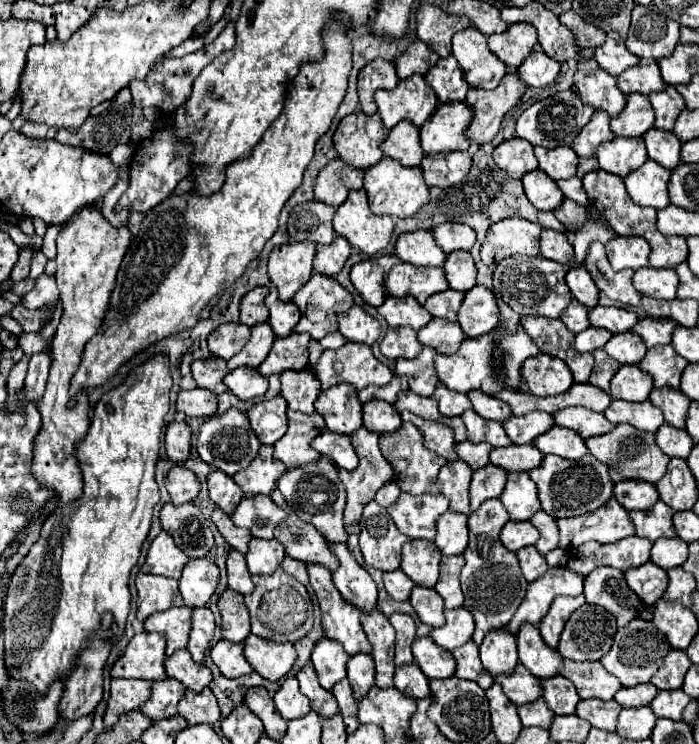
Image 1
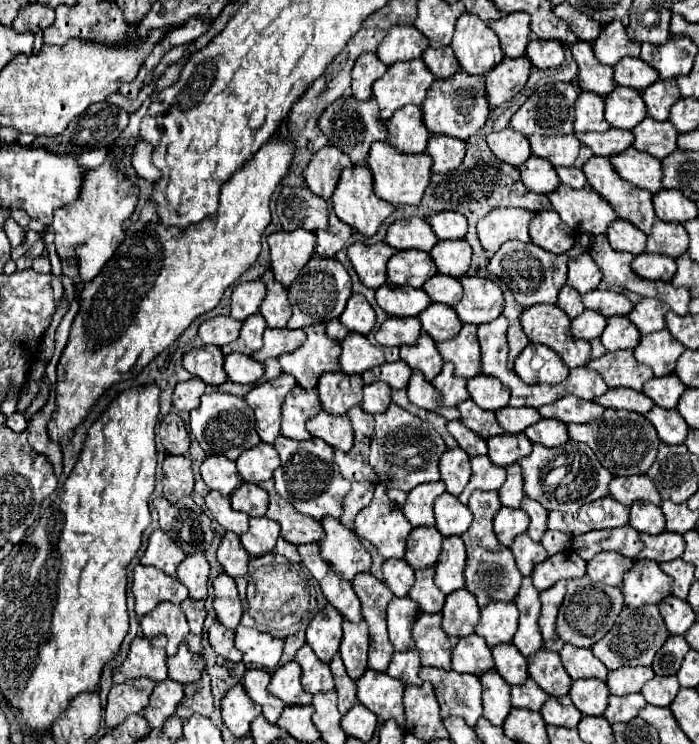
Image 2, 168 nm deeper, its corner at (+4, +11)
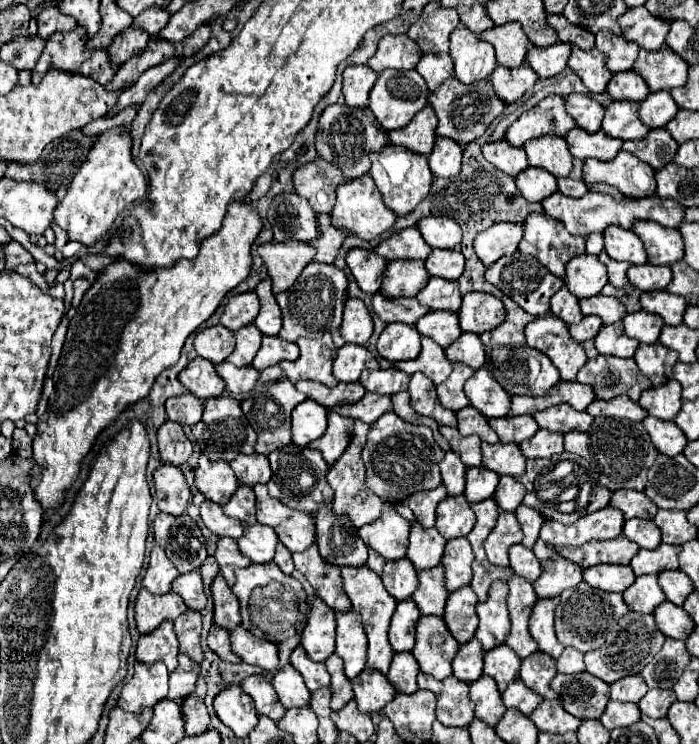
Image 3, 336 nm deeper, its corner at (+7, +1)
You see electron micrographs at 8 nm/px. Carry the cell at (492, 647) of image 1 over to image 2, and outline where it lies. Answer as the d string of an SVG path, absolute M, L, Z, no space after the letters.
M492 600L480 612L480 622L476 634L486 638L486 644L492 648L502 642L510 642L518 628L518 608L514 602Z

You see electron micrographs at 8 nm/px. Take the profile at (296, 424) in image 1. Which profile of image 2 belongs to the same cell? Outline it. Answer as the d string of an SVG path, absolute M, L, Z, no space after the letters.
M296 386L284 402L282 412L282 434L292 440L308 440L310 434L306 430L306 422L320 412L320 398L316 396L316 388L304 392L304 388Z

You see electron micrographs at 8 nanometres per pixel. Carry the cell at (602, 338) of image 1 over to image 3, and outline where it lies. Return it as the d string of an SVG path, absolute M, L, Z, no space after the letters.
M585 316L579 324L569 326L569 334L577 342L587 342L587 340L593 340L597 336L599 328L601 328L601 318L597 318L597 316Z

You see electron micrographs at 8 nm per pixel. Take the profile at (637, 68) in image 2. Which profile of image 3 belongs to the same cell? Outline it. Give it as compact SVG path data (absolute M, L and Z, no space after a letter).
M633 70L627 72L617 72L613 74L611 82L607 84L607 92L611 94L611 98L615 100L633 100L633 102L641 102L645 100L645 96L649 94L649 86L647 82Z

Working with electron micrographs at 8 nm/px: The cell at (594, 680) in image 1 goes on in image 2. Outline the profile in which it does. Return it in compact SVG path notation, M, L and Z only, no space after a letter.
M564 644L564 648L560 650L560 658L572 680L578 680L578 678L606 680L606 674L608 674L606 666L588 648L584 650L572 644Z

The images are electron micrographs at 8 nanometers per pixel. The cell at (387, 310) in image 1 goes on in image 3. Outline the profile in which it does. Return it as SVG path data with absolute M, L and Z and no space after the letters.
M381 292L373 296L373 312L385 322L403 322L403 324L417 324L421 316L429 312L427 306L419 304L417 298L385 298Z

